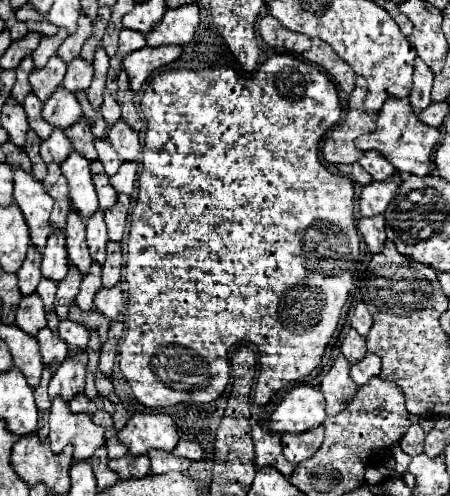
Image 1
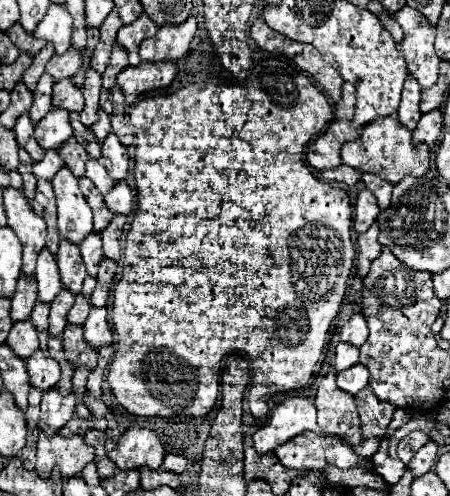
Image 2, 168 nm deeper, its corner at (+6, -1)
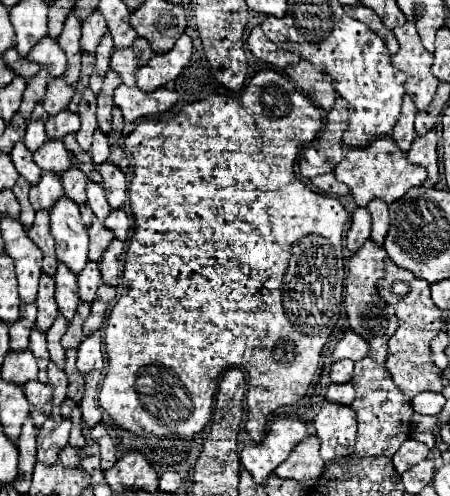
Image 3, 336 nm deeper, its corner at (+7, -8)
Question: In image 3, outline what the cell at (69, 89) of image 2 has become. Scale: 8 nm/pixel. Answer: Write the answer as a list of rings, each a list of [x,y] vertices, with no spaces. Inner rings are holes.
[[[65,110],[65,112],[59,112],[57,116],[51,116],[45,124],[45,130],[49,138],[63,138],[69,132],[77,132],[79,124],[81,124],[79,114]]]

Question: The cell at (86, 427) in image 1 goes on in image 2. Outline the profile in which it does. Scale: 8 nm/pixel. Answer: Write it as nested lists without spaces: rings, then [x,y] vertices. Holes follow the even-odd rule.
[[[42,437],[38,439],[36,449],[36,471],[44,477],[44,471],[52,471],[54,467],[60,469],[64,479],[80,475],[80,471],[94,461],[94,447],[86,445],[82,437]]]

